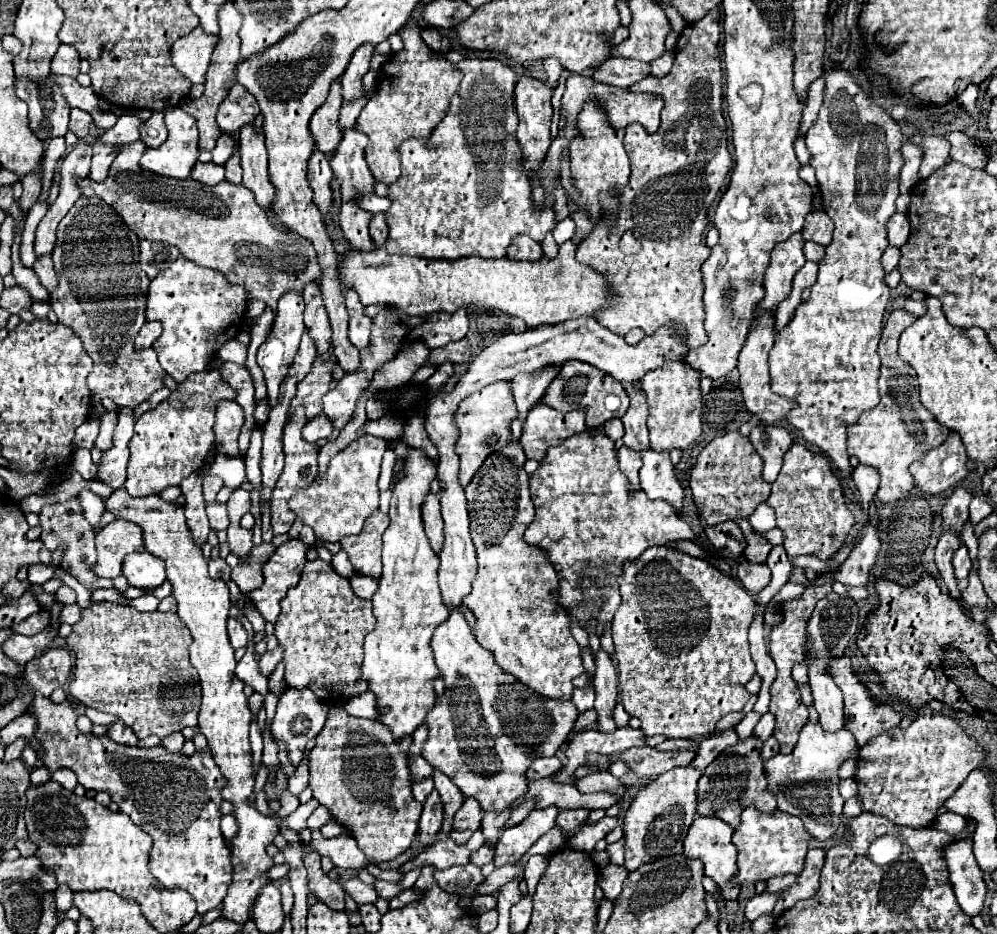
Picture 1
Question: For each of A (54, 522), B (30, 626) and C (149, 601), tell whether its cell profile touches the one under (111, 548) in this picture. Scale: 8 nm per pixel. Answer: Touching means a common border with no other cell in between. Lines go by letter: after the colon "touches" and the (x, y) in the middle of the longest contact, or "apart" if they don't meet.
A: touches (96, 555)
B: apart
C: apart

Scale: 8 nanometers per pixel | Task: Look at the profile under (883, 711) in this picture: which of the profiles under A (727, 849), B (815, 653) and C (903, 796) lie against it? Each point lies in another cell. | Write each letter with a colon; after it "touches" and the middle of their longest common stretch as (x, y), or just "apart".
A: apart
B: touches (839, 688)
C: touches (879, 734)

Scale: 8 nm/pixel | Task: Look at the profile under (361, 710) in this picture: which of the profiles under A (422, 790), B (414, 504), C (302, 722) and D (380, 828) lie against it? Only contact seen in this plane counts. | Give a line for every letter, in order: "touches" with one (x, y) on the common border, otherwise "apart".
A: apart
B: touches (377, 701)
C: apart
D: touches (358, 716)

